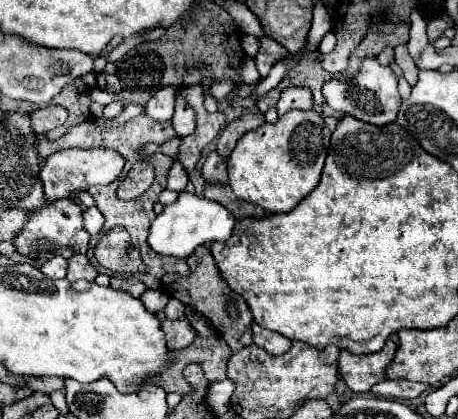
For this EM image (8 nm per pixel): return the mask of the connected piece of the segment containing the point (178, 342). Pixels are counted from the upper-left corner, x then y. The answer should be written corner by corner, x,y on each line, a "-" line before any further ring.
164,319
162,331
166,333
168,349
172,349
172,351
188,347
196,337
196,331
192,329
192,325
186,319

